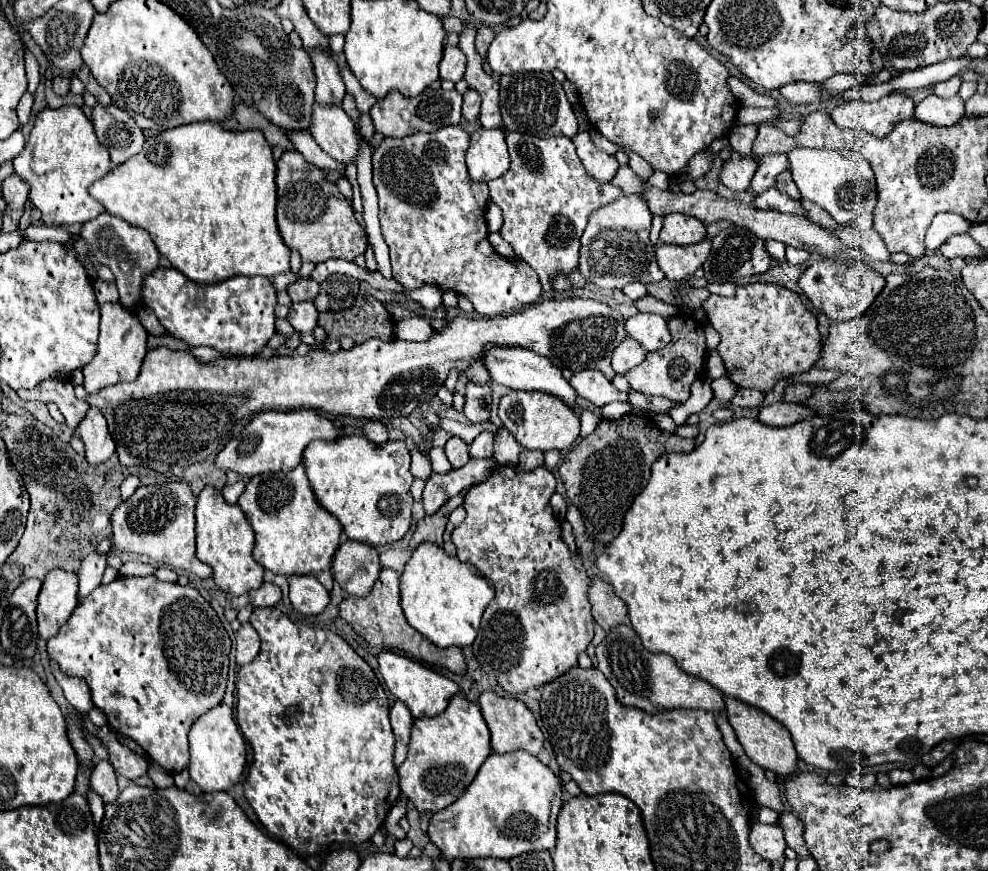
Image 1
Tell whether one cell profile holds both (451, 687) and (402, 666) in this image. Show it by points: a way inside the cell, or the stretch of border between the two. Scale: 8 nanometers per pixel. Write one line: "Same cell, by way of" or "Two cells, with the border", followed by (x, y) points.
Same cell, by way of (433, 678), (404, 674)

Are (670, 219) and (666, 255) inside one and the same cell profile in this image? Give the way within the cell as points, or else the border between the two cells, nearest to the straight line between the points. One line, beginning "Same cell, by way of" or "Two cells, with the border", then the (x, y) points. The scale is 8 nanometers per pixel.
Two cells, with the border (658, 245), (667, 243), (670, 245), (690, 246), (696, 244), (697, 242), (701, 242), (701, 240), (704, 240), (706, 237)

